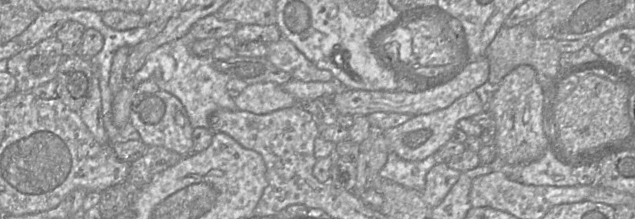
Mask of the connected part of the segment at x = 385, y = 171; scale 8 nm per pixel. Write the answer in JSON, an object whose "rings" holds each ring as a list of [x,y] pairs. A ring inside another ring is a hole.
{"rings":[[[390,151],[387,162],[379,171],[379,175],[422,193],[427,173],[438,161],[436,154],[430,155],[422,161],[406,161]]]}

